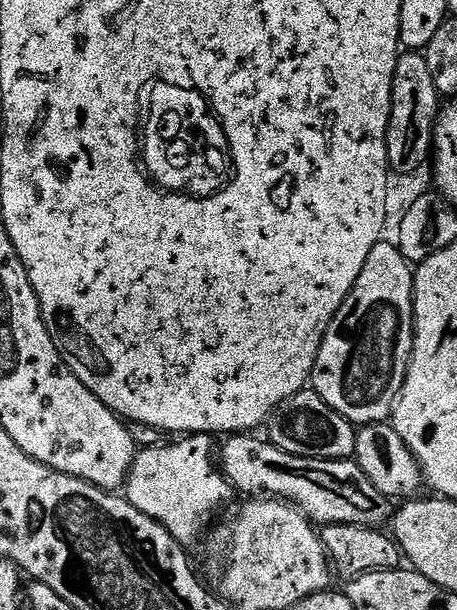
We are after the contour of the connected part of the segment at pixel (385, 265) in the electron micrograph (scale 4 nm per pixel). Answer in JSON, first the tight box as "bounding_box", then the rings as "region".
{"bounding_box":[312,242,415,426],"region":[[[380,242],[372,246],[356,286],[344,298],[322,339],[312,373],[312,390],[355,426],[380,424],[391,419],[394,403],[404,386],[410,355],[414,349],[414,274],[415,269],[400,254],[397,243]]]}

